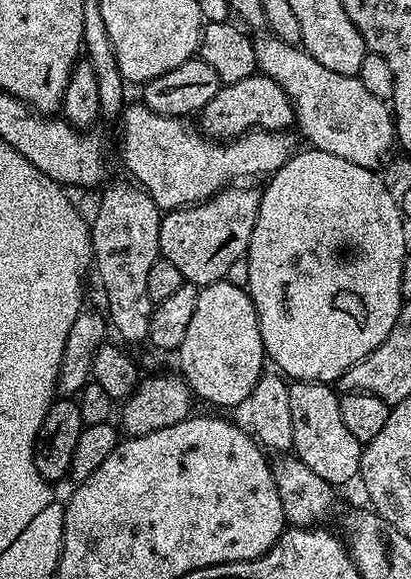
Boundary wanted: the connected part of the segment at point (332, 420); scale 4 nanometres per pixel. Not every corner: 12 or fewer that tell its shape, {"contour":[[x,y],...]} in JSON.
{"contour":[[293,382],[292,451],[322,481],[360,474],[362,444],[327,383]]}

